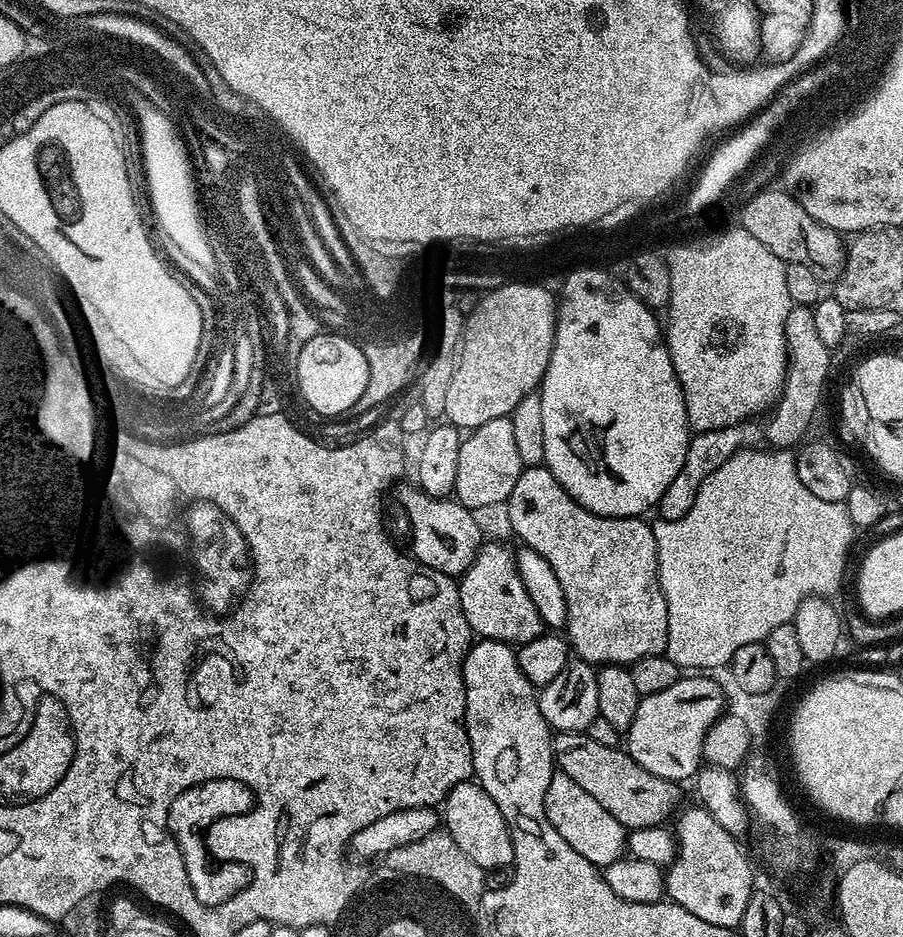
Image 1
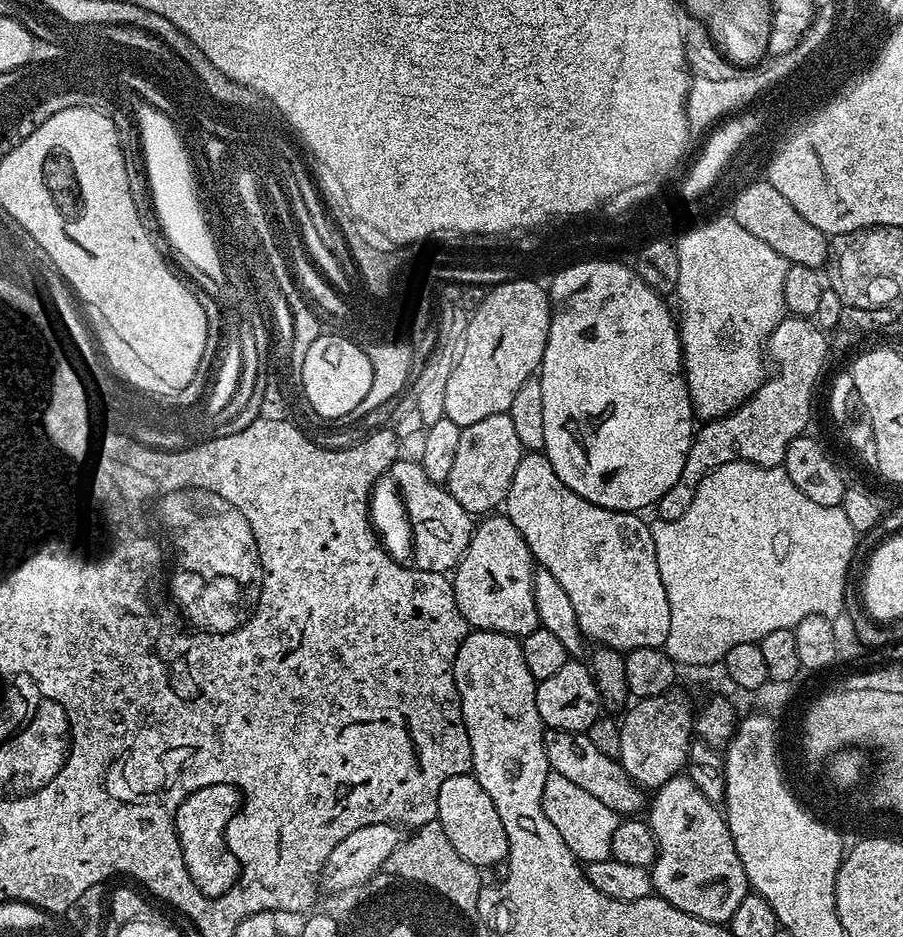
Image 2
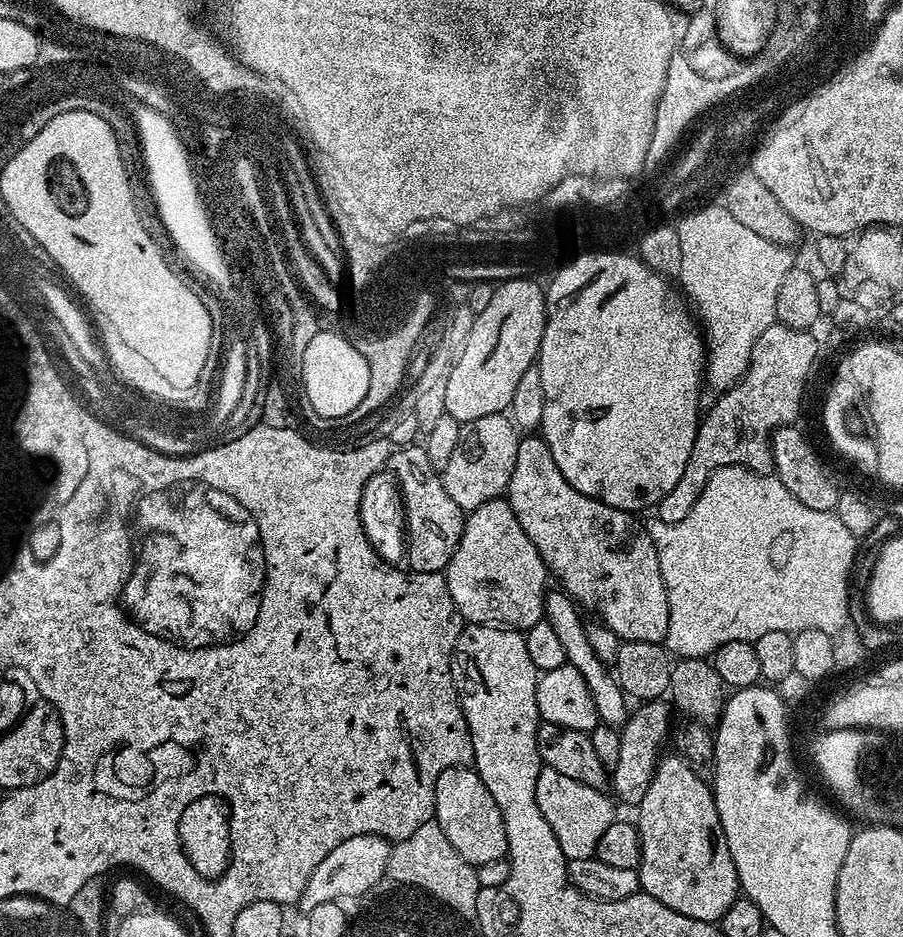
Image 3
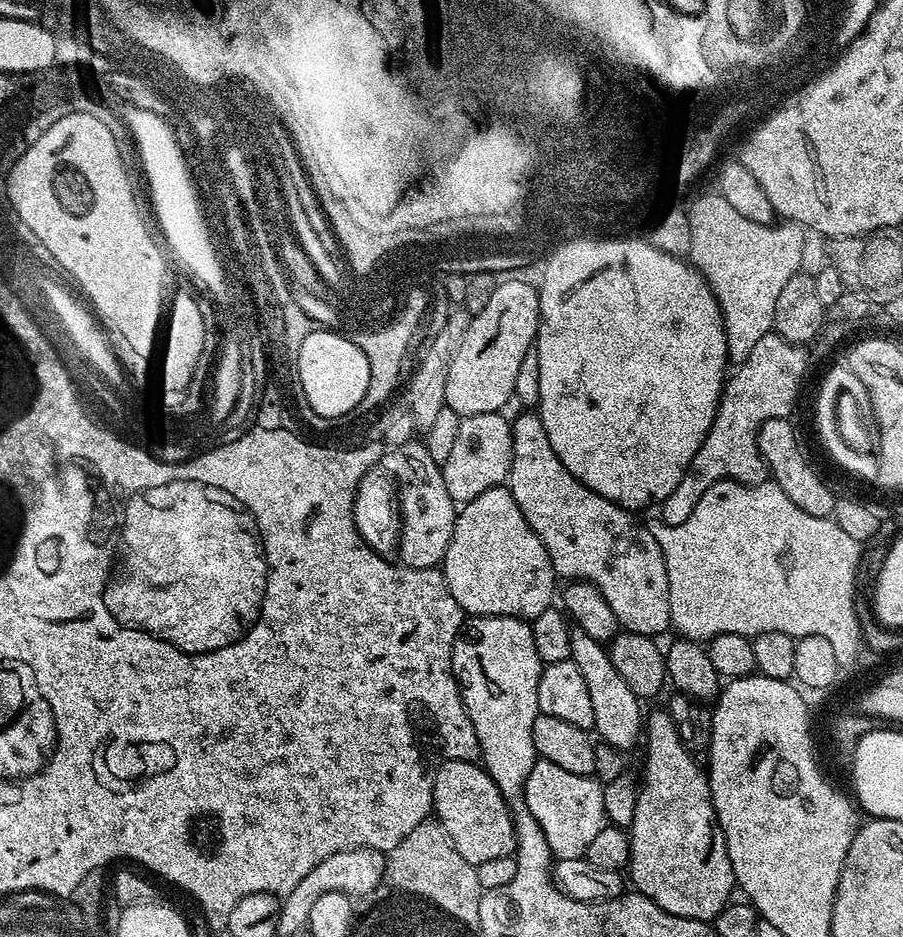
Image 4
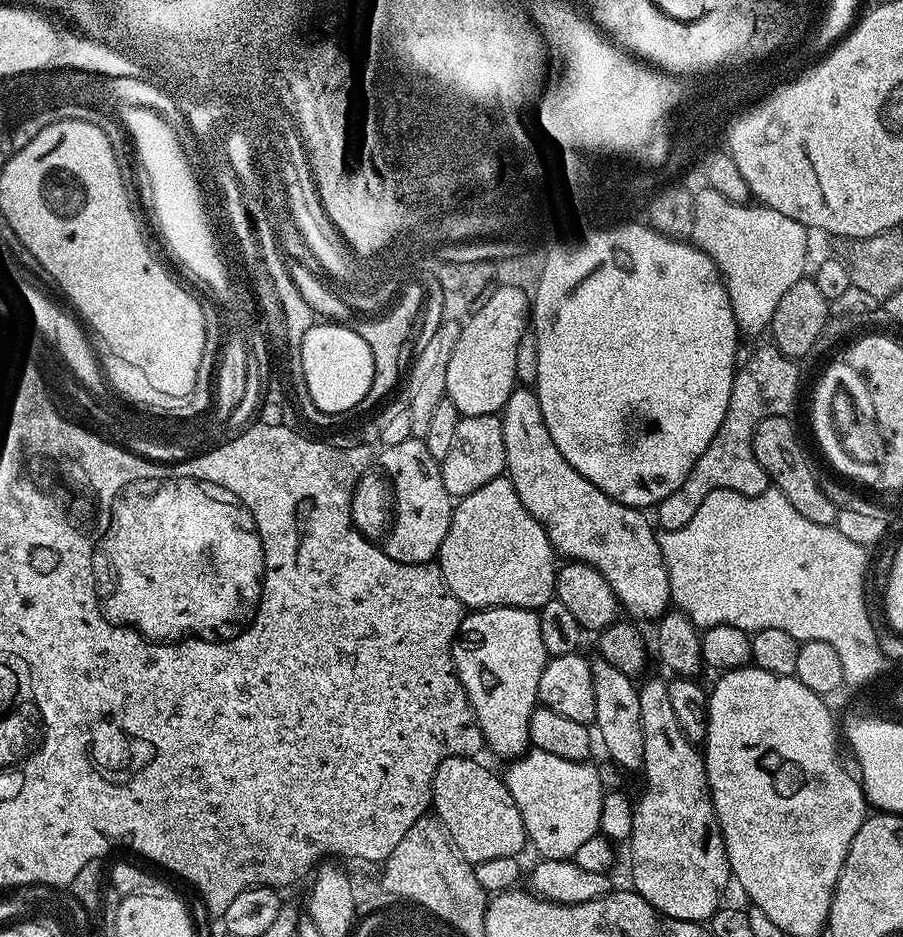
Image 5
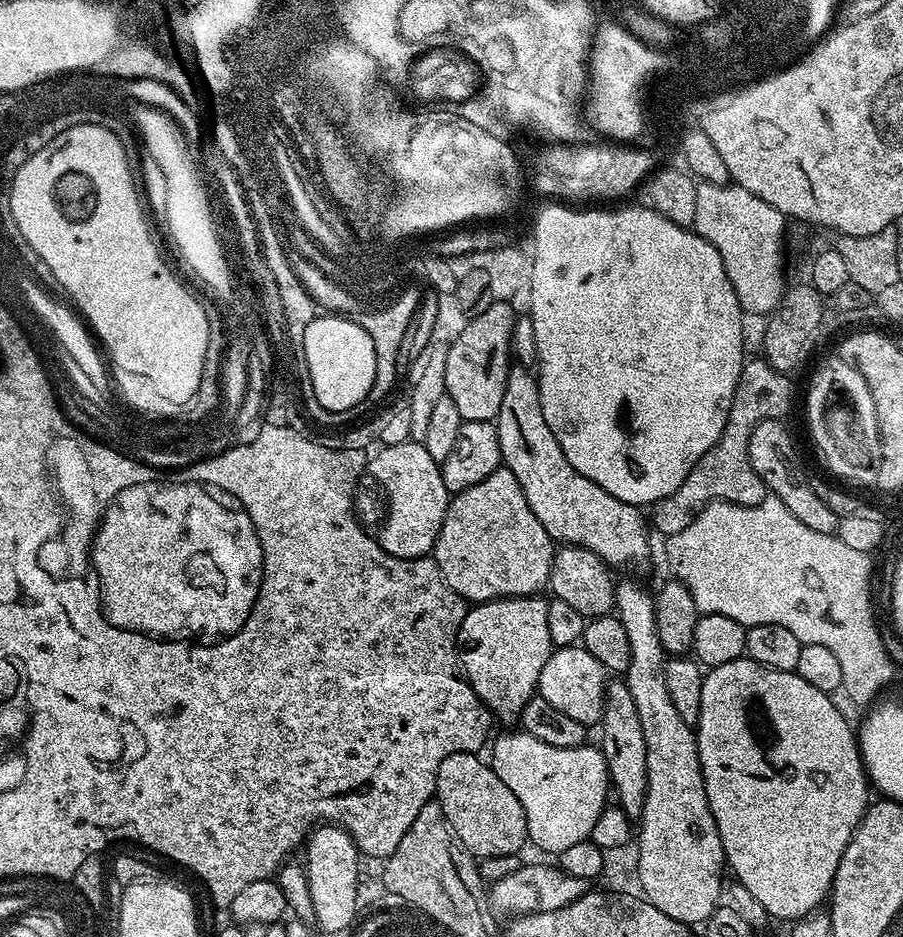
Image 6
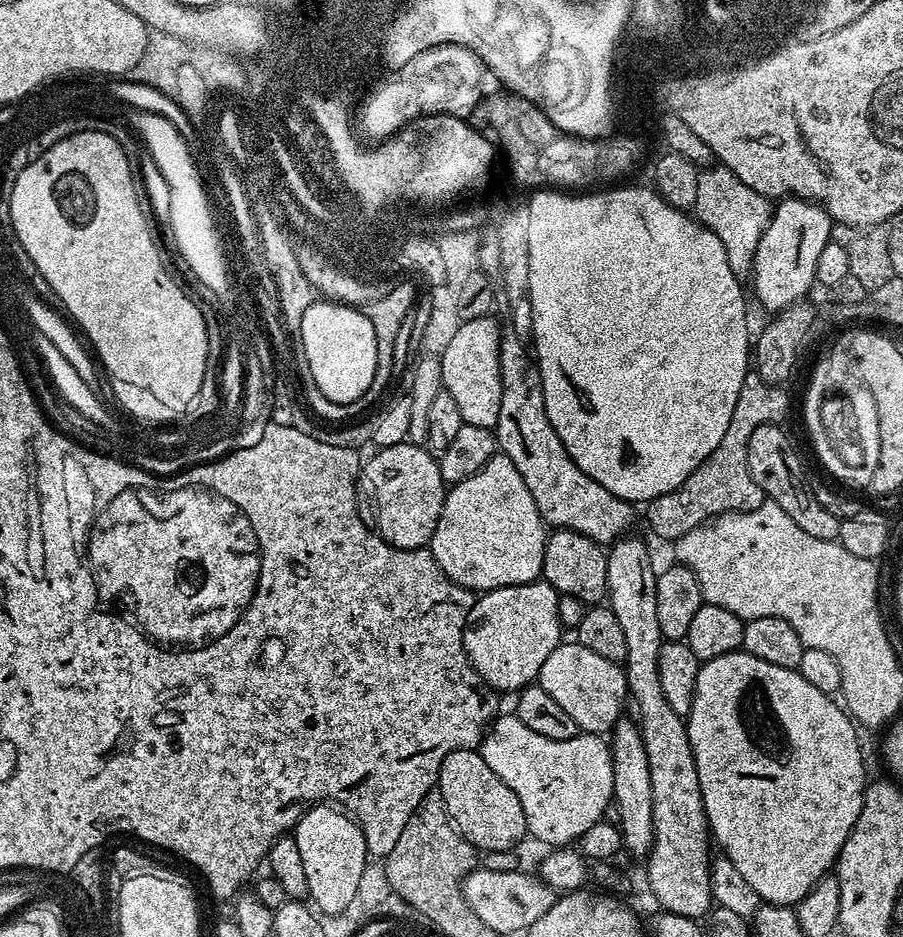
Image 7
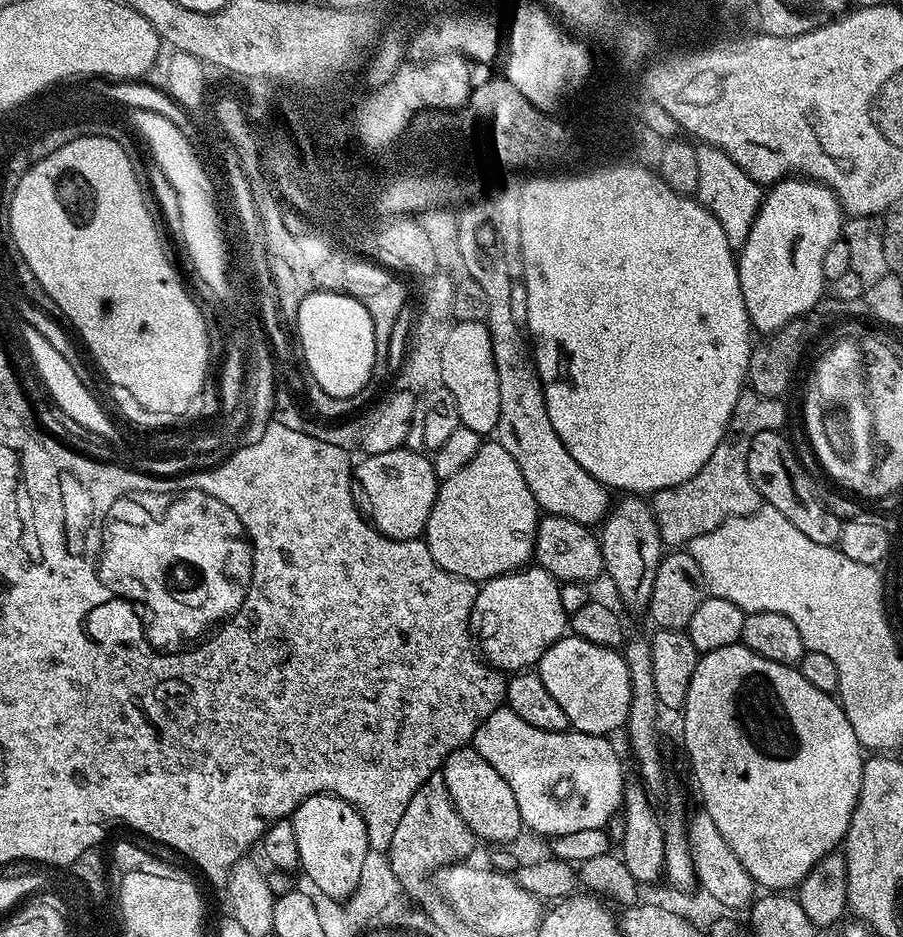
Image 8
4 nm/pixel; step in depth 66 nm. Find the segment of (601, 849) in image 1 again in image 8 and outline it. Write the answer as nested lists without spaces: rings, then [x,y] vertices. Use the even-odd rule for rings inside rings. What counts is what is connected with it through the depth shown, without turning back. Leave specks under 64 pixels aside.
[[[501,706],[478,726],[471,747],[514,790],[524,828],[551,838],[577,830],[607,829],[612,815],[621,811],[626,777],[620,756],[610,741],[608,736],[591,736],[575,730],[538,730],[530,722],[522,722],[514,710]]]

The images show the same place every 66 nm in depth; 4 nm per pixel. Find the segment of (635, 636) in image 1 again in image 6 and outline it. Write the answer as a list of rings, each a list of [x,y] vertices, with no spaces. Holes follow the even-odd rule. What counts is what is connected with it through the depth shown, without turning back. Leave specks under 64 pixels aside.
[[[516,362],[508,369],[506,390],[502,394],[502,406],[495,418],[498,446],[503,467],[518,478],[518,486],[522,486],[522,494],[526,494],[526,502],[530,502],[530,510],[534,510],[534,518],[542,522],[542,530],[550,534],[554,542],[561,545],[573,544],[586,550],[594,550],[598,558],[602,558],[613,569],[619,570],[627,564],[640,564],[648,556],[649,525],[639,507],[630,502],[622,502],[622,498],[614,498],[614,494],[606,494],[598,482],[590,482],[570,462],[566,462],[566,454],[562,454],[562,446],[558,446],[558,438],[554,438],[554,430],[546,426],[546,414],[542,414],[542,398],[540,397],[540,382],[532,376],[525,365]]]

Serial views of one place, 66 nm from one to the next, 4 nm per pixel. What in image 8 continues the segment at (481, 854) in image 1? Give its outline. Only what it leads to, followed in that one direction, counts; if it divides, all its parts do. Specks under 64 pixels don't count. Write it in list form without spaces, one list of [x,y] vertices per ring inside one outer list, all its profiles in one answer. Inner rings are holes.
[[[471,746],[454,750],[447,756],[442,765],[442,775],[453,806],[458,814],[462,814],[462,822],[466,822],[477,841],[489,840],[492,846],[511,845],[511,840],[522,832],[524,823],[522,814],[518,814],[514,790],[510,790],[506,778],[502,778],[502,774],[498,774],[498,770],[494,770],[494,766],[490,766],[490,762],[486,762],[486,758]]]

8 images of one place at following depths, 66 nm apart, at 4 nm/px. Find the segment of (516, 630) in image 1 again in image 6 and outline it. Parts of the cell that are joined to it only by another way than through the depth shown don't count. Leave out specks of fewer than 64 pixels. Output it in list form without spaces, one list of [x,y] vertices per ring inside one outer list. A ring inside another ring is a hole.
[[[501,466],[490,478],[482,478],[478,486],[449,499],[434,559],[444,581],[465,602],[483,602],[543,593],[548,588],[553,551],[554,541],[542,530],[542,522],[534,518],[518,478]]]

